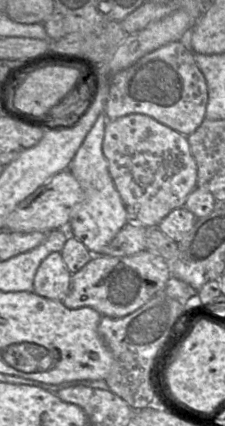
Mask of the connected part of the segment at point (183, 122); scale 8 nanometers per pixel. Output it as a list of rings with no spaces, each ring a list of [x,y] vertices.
[[[186,31],[180,41],[168,43],[144,55],[112,77],[105,106],[108,120],[133,113],[144,114],[184,136],[189,136],[201,125],[205,119],[208,89],[190,48],[191,31]]]

